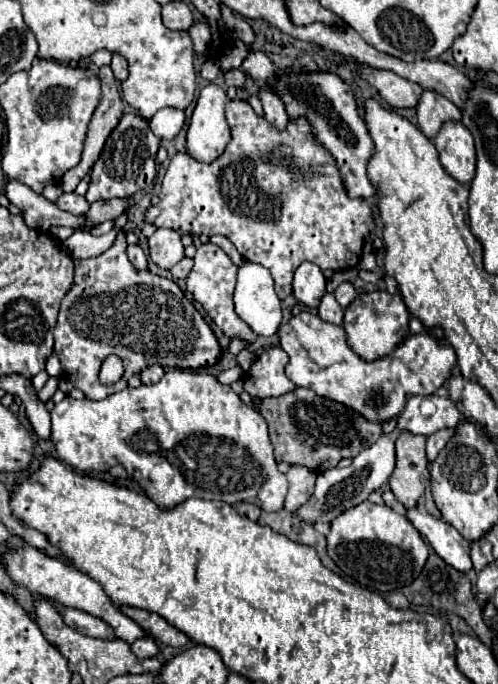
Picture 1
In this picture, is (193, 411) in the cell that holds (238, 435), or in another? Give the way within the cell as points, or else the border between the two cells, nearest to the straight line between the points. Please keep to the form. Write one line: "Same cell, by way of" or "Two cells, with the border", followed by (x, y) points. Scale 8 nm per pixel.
Same cell, by way of (215, 428)

